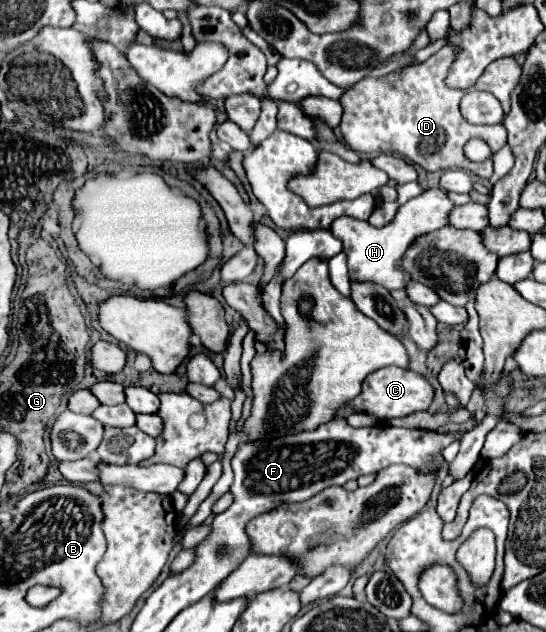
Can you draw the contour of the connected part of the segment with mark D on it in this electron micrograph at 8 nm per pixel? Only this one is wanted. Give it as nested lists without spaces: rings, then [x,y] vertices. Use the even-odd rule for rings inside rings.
[[[444,46],[422,64],[382,78],[364,78],[352,86],[340,98],[344,106],[340,130],[348,146],[360,154],[398,152],[428,172],[460,168],[488,180],[492,176],[492,158],[472,162],[464,156],[464,144],[470,138],[482,138],[494,154],[506,144],[506,130],[500,124],[474,126],[462,118],[460,100],[468,90],[452,90],[444,84],[444,70],[450,68],[454,54],[452,46]]]

